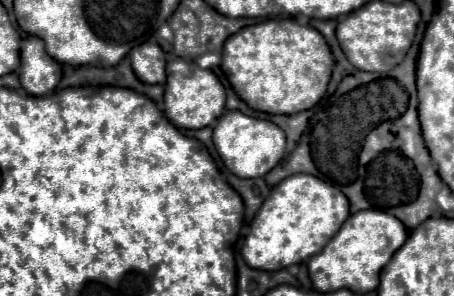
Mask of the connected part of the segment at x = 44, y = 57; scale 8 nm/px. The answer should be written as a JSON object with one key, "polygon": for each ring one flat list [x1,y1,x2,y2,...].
{"polygon":[[28,36,22,42,20,56,22,64,18,78,22,88,32,96,50,94,62,78,62,66,46,54,44,42,38,36]]}

